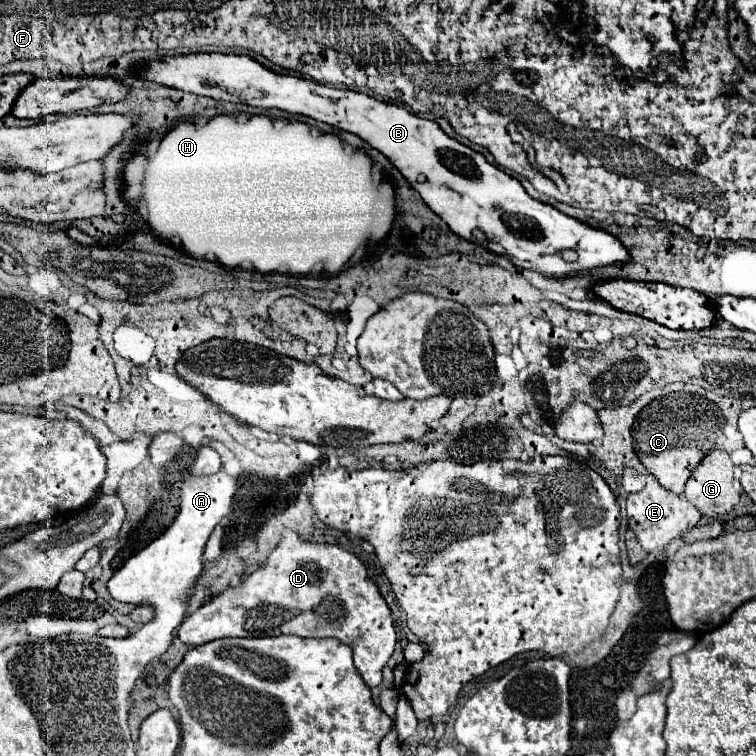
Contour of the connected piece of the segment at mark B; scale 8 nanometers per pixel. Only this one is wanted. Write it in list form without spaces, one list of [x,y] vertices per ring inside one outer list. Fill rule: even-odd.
[[[190,53],[190,55],[162,57],[162,59],[156,59],[156,61],[136,63],[132,67],[132,73],[138,75],[140,79],[150,79],[150,81],[156,81],[156,83],[160,83],[164,87],[170,87],[170,89],[182,89],[182,91],[190,91],[190,93],[196,93],[196,95],[206,95],[206,97],[220,99],[220,101],[230,101],[230,103],[246,103],[246,105],[252,105],[252,107],[274,107],[274,109],[282,109],[282,111],[288,111],[288,113],[306,115],[306,117],[312,117],[316,121],[322,121],[322,123],[328,123],[332,127],[338,127],[338,129],[344,129],[344,131],[350,131],[350,133],[358,135],[362,141],[366,141],[370,147],[374,147],[376,151],[380,151],[384,157],[390,159],[390,163],[404,175],[404,179],[420,193],[422,201],[440,219],[444,219],[456,235],[478,243],[478,239],[474,237],[474,231],[482,231],[484,237],[486,237],[484,245],[486,243],[502,245],[504,257],[510,259],[516,267],[534,269],[534,271],[554,275],[554,277],[566,277],[566,275],[572,275],[572,273],[582,271],[582,269],[594,269],[594,267],[604,267],[604,265],[630,261],[630,255],[626,253],[624,245],[618,239],[614,239],[614,235],[610,235],[602,229],[588,227],[588,225],[580,223],[578,219],[560,213],[552,205],[546,205],[546,203],[540,203],[540,201],[532,199],[524,191],[520,181],[516,181],[514,177],[510,177],[502,169],[488,163],[482,153],[478,153],[478,151],[458,143],[456,139],[448,137],[438,127],[436,121],[420,119],[420,117],[408,113],[406,109],[402,109],[398,105],[378,101],[378,99],[374,99],[370,95],[364,95],[364,93],[358,93],[358,91],[334,89],[334,87],[328,87],[328,85],[322,85],[322,83],[316,83],[316,81],[308,81],[304,77],[274,73],[274,71],[266,69],[264,65],[260,65],[258,61],[254,61],[248,55]],[[568,251],[576,253],[576,257],[572,261],[562,257],[562,253],[568,253]]]

